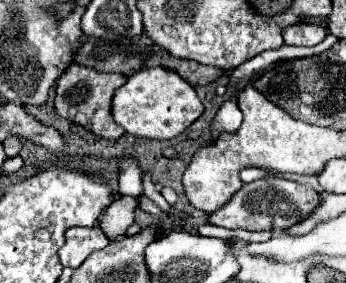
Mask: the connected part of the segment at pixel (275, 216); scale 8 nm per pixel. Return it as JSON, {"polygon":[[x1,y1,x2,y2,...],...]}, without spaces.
{"polygon":[[282,176,260,178,244,184,224,206,208,214,208,222,228,230,272,230,272,228,290,228,292,224,304,220,320,204,320,194,308,186]]}

